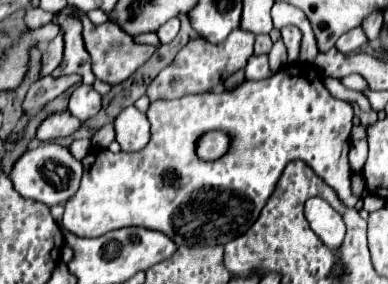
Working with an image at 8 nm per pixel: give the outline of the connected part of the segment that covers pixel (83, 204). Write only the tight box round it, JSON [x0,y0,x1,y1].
[62,62,358,246]

